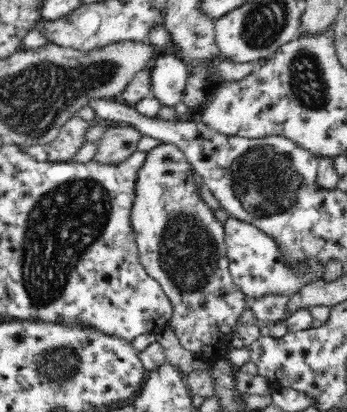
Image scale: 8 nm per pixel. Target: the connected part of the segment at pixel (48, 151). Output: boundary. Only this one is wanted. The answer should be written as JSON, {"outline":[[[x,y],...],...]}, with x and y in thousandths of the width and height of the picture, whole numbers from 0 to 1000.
{"outline":[[[210,284],[184,296],[159,340],[127,352],[58,357],[112,393],[210,391],[225,364],[251,345],[251,318],[274,303],[274,286],[245,294],[233,284]]]}

